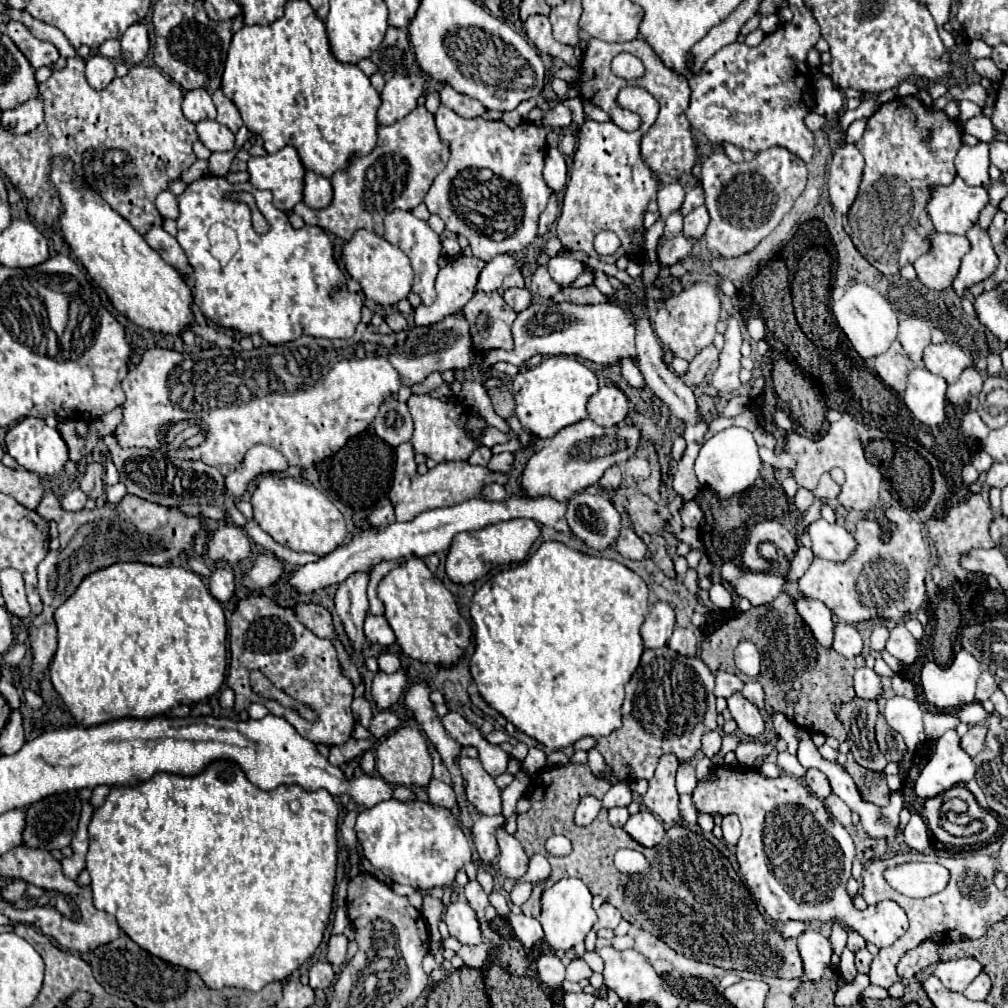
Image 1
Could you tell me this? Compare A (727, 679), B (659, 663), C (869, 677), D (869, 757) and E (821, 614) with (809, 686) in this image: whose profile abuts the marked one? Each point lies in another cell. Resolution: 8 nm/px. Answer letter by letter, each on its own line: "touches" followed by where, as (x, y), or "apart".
A: touches (722, 669)
B: touches (706, 665)
C: touches (852, 681)
D: touches (838, 717)
E: touches (808, 627)

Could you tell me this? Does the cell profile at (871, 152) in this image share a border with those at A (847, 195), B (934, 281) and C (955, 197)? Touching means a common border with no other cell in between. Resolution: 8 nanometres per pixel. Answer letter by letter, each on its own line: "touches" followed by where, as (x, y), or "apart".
A: touches (860, 177)
B: touches (927, 248)
C: touches (929, 198)

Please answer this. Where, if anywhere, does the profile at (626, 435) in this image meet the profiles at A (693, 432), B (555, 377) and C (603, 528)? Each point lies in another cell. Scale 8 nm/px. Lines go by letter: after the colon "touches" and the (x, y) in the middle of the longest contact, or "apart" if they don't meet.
A: apart
B: touches (568, 425)
C: touches (574, 494)

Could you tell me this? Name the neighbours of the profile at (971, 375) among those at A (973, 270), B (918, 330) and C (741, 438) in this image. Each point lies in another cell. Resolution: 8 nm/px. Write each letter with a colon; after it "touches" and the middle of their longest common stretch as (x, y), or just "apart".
A: apart
B: apart
C: apart

